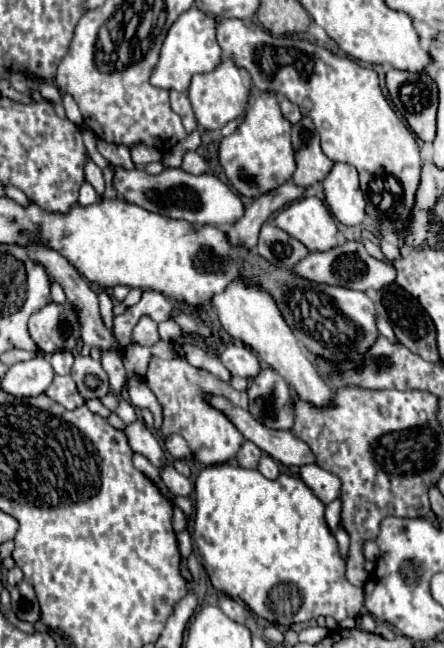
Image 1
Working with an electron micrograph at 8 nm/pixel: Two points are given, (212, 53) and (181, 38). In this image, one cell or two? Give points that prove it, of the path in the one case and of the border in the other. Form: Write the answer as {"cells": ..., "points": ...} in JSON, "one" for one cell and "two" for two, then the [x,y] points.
{"cells":"one","points":[[197,50]]}

